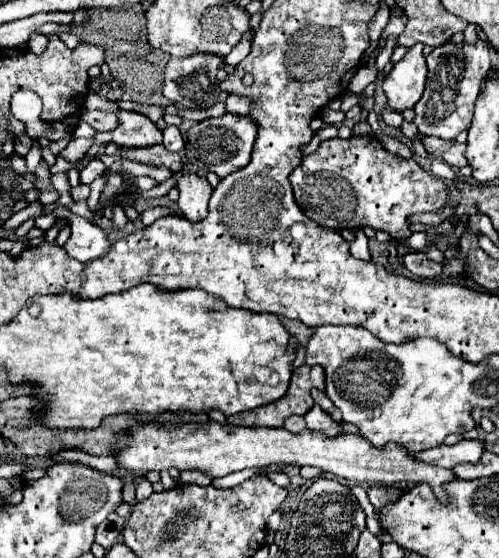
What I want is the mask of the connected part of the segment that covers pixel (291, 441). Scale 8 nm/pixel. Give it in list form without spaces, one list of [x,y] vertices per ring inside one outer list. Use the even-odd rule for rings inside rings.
[[[205,422],[205,424],[185,424],[183,428],[165,428],[165,426],[157,426],[157,424],[137,424],[135,428],[129,428],[125,432],[125,436],[129,438],[127,448],[117,448],[115,450],[115,460],[119,466],[123,466],[125,470],[131,472],[149,472],[149,470],[169,470],[169,468],[177,468],[179,472],[185,470],[197,470],[209,478],[221,478],[227,476],[231,472],[243,470],[243,468],[263,468],[269,464],[297,464],[297,466],[315,466],[321,468],[323,472],[335,474],[339,478],[347,478],[347,480],[357,480],[357,484],[365,484],[365,482],[373,482],[375,486],[391,486],[395,482],[425,482],[433,488],[437,500],[441,504],[449,504],[449,494],[445,492],[445,484],[459,480],[455,476],[455,472],[447,470],[447,468],[439,468],[427,462],[417,460],[405,446],[397,446],[397,444],[389,444],[387,448],[375,448],[369,444],[369,440],[365,440],[359,434],[339,434],[335,438],[329,438],[321,432],[309,430],[305,428],[299,434],[291,434],[285,428],[245,428],[245,426],[231,426],[231,424],[219,424],[219,422]]]

